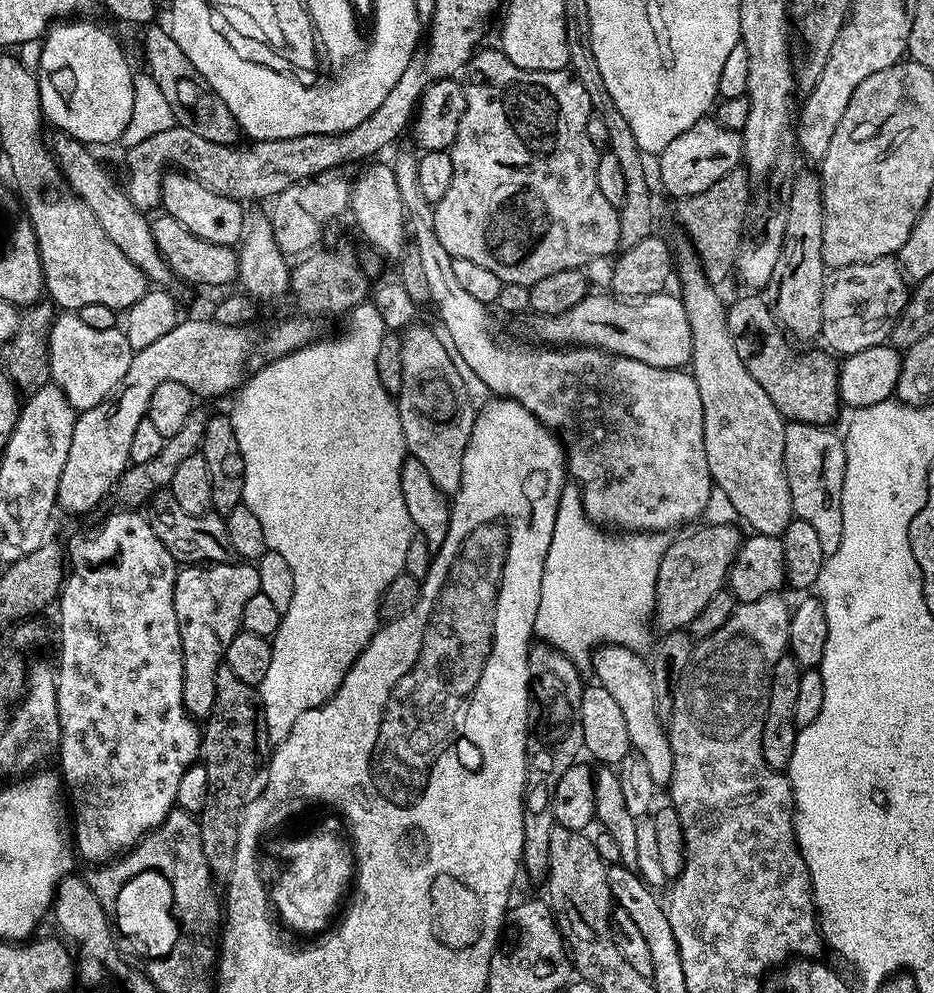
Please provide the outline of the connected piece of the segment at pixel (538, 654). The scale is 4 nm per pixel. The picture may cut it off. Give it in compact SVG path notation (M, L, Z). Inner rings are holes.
M543 642L533 643L528 649L528 733L526 734L526 762L528 763L528 781L524 787L524 817L522 830L524 831L524 849L522 850L523 875L532 880L543 881L548 875L550 862L550 834L556 829L557 822L552 813L552 792L556 788L558 778L570 770L570 766L577 763L581 755L584 739L582 738L582 694L585 681L580 681L581 669L574 661L566 658L561 652L551 648Z

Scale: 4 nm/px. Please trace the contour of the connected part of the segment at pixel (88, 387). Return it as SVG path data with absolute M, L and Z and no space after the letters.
M60 314L52 321L48 335L50 380L60 388L77 413L98 406L122 382L134 351L125 333L119 327L110 330L94 330L82 322L79 314Z

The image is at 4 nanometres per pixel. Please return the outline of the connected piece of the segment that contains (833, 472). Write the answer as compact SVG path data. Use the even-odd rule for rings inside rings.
M797 420L784 425L784 473L790 486L790 498L795 519L810 522L818 533L818 542L822 546L824 557L834 555L838 546L842 546L842 486L846 478L846 450L841 433L818 424L803 424Z

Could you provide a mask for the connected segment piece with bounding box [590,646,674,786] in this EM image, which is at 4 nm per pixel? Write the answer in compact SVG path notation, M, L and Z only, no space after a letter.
M601 646L596 649L590 661L590 668L591 671L596 671L595 683L602 685L617 700L618 706L622 709L632 747L638 754L642 754L654 784L656 786L671 784L674 774L674 754L668 741L665 721L661 720L658 714L651 663L641 653L633 652L631 648Z

